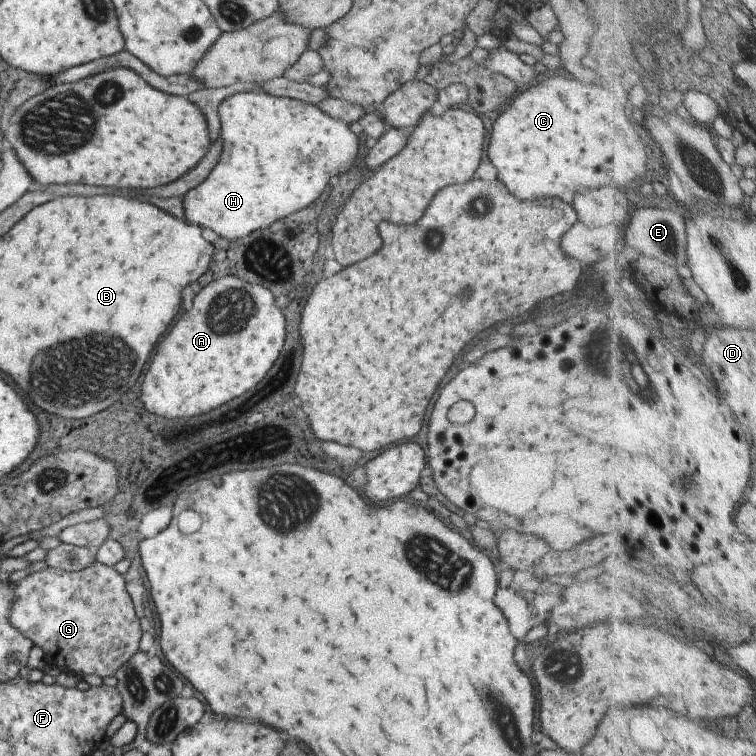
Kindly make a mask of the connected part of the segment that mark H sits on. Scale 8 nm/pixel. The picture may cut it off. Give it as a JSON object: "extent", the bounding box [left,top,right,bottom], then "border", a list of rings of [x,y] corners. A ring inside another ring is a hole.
{"extent":[181,90,357,238],"border":[[[257,90],[241,91],[224,98],[217,107],[217,114],[222,144],[219,156],[209,174],[181,198],[185,220],[213,230],[219,238],[243,238],[253,230],[261,230],[275,220],[309,206],[327,186],[331,176],[353,166],[357,136],[349,131],[349,125],[323,114],[315,105]]]}

